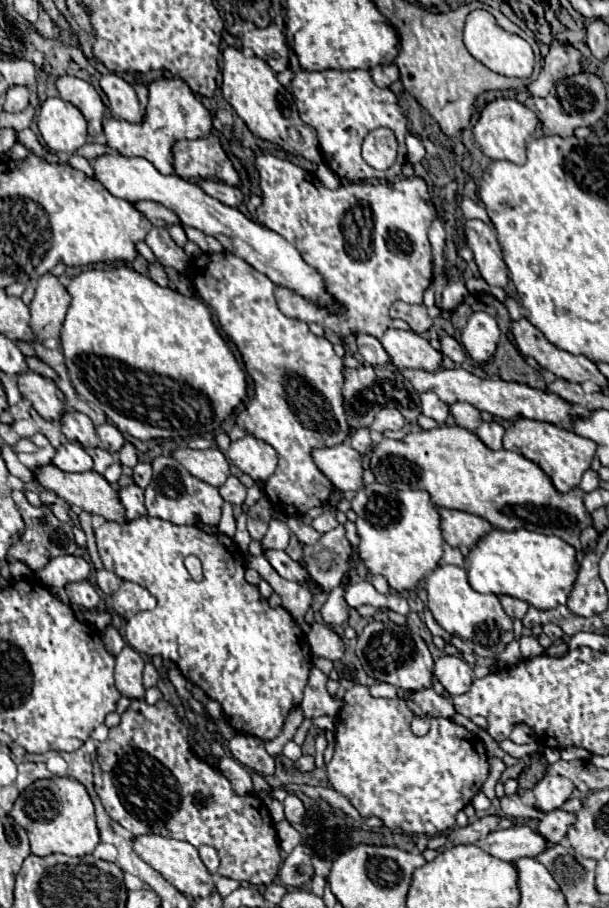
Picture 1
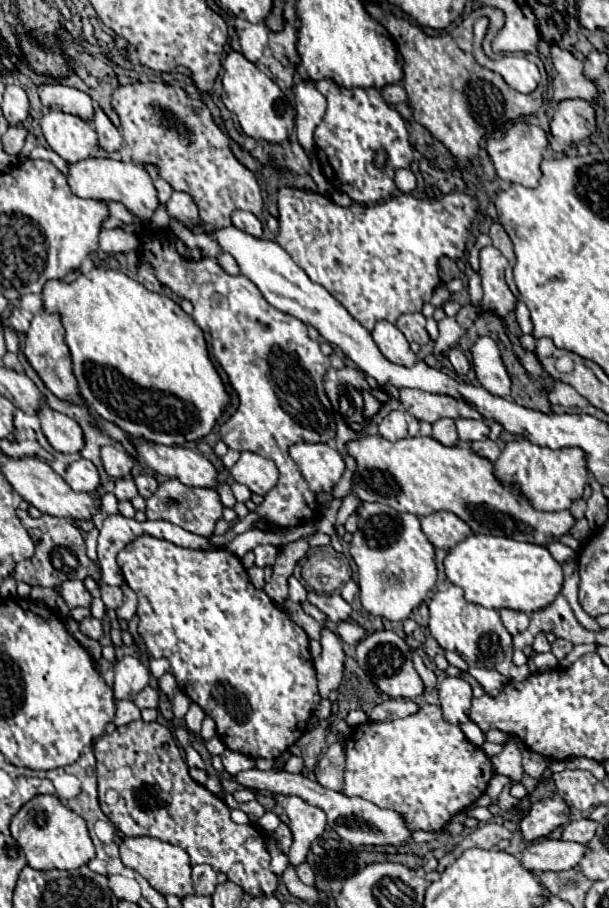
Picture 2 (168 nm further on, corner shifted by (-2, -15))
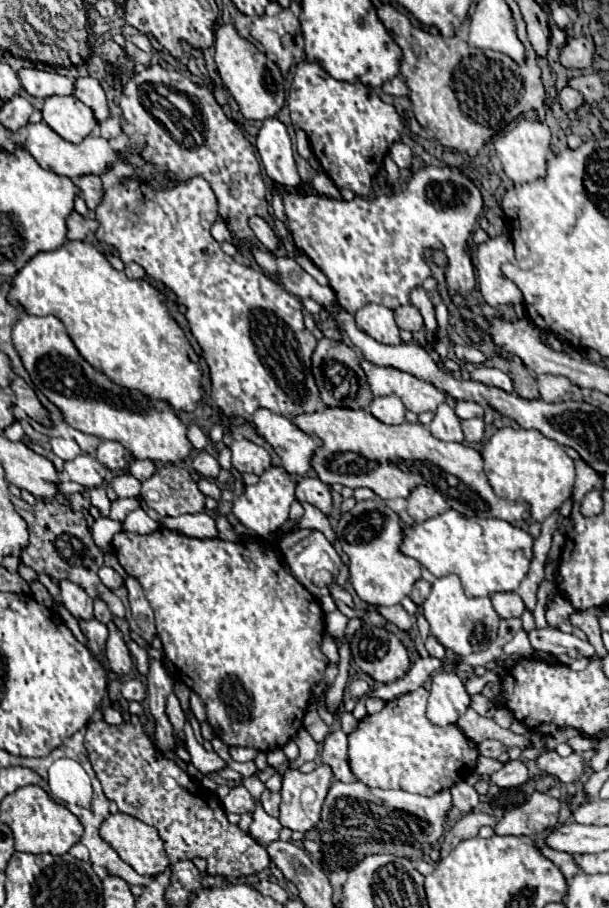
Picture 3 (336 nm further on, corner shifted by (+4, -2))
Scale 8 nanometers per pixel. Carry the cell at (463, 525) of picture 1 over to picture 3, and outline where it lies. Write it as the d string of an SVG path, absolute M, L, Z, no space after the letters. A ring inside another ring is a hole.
M416 486L406 502L408 502L406 510L416 522L422 522L448 510L448 504L438 494L438 490L430 490L430 486Z

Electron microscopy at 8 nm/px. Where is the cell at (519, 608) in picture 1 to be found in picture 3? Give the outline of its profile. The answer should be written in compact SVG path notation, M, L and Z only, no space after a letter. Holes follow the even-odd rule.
M498 592L490 596L492 606L500 618L518 618L524 612L524 602L516 592Z

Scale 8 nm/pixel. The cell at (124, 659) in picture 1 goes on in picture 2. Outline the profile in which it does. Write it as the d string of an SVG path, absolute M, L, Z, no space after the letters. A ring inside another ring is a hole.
M122 657L114 665L114 697L134 701L148 685L150 669L136 657Z

